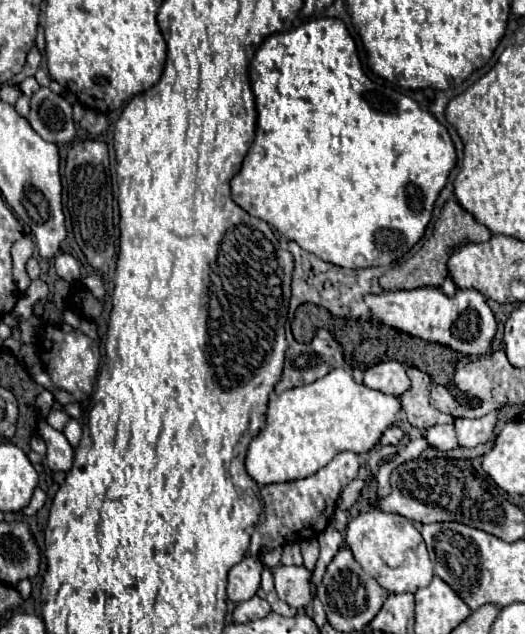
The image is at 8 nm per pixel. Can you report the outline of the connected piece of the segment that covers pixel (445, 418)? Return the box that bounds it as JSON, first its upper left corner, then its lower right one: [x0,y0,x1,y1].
[399,366,453,430]

